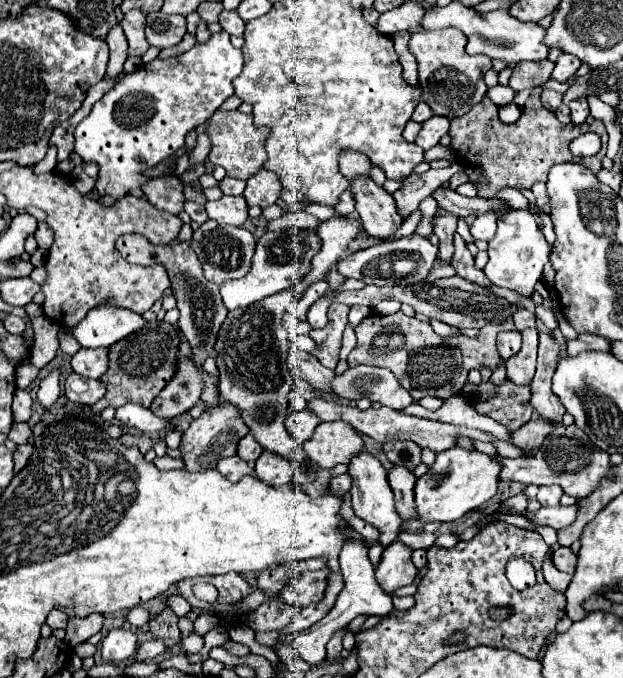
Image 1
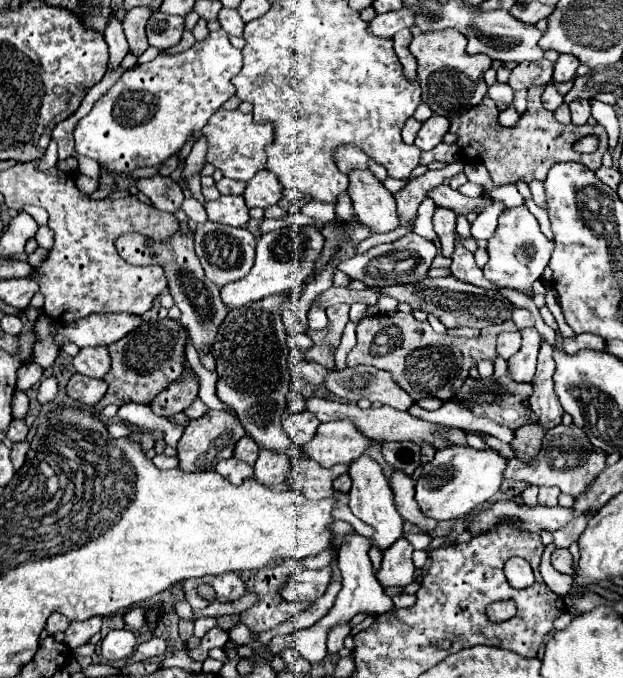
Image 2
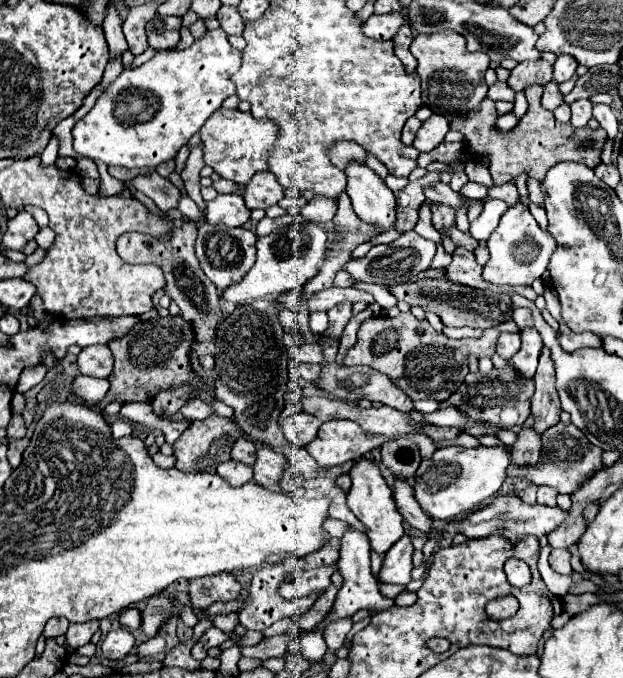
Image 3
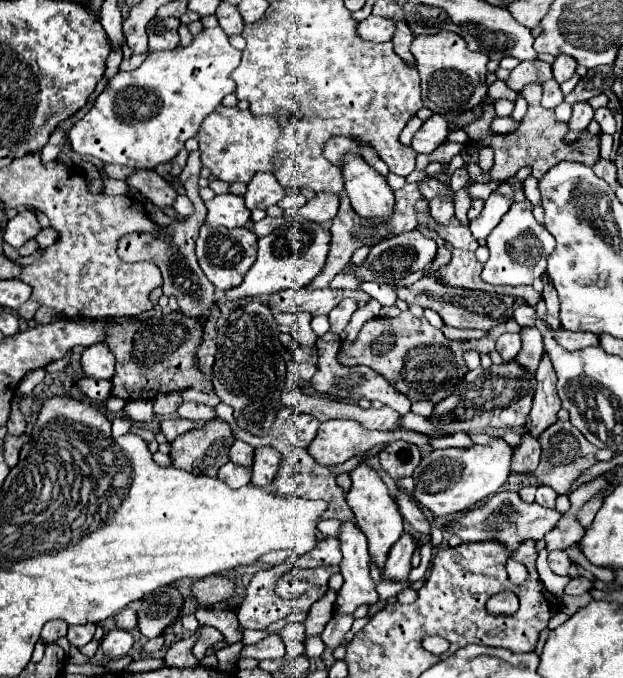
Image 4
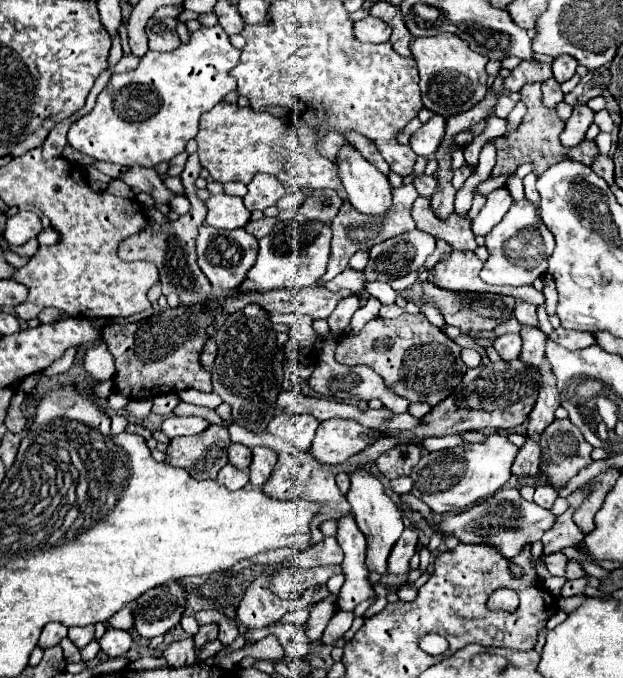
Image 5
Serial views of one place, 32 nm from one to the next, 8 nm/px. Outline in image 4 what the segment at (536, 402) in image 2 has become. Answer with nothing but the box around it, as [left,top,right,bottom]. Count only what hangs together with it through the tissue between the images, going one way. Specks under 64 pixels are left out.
[530,354,560,436]

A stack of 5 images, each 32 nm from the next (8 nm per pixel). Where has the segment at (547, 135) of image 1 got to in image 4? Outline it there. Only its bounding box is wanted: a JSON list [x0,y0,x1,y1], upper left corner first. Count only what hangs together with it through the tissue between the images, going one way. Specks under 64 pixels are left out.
[460,84,602,182]

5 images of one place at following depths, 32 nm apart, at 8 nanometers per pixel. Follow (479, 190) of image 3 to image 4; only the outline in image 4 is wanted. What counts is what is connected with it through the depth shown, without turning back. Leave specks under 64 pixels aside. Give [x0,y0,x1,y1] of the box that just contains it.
[466,182,498,200]

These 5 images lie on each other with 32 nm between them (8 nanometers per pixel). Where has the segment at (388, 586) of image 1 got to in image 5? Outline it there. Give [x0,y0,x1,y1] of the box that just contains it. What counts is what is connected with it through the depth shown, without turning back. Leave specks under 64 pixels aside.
[388,530,418,576]

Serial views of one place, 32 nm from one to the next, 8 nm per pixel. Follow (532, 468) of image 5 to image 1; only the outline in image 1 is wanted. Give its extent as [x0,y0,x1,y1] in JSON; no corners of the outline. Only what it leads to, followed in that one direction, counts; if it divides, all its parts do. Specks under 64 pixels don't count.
[512,416,556,454]

